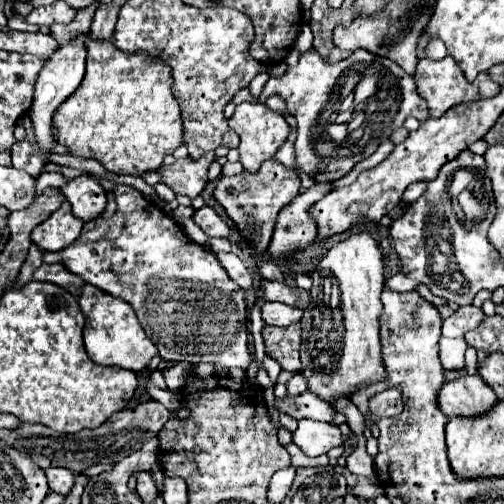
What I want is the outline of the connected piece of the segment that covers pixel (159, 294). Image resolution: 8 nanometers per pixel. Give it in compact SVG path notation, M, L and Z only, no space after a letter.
M117 185L113 189L113 195L117 211L111 219L97 217L89 221L83 227L79 239L75 239L61 251L47 251L43 261L61 263L71 273L83 277L83 281L133 305L145 333L157 345L159 355L165 361L207 361L213 365L221 365L223 369L241 367L243 371L247 371L253 363L253 353L247 339L249 311L245 291L233 283L233 279L225 273L213 251L187 239L181 227L171 217L167 217L155 203L151 203L139 189L131 185Z

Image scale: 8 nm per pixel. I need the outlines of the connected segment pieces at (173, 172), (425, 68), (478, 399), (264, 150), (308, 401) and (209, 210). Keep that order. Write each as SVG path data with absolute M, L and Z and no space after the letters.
M215 151L205 153L197 161L191 157L177 159L173 165L161 165L157 171L161 175L161 183L171 187L177 195L195 199L207 185L207 169L211 161L215 161Z
M447 55L445 59L439 59L439 61L431 61L431 59L425 59L425 57L419 59L417 71L415 71L415 83L417 83L417 93L429 105L431 117L441 117L453 105L469 103L469 101L477 101L477 99L485 99L485 97L495 97L501 91L501 87L485 71L479 73L473 83L469 83L465 79L461 67L455 63L455 59L451 55Z
M461 375L453 381L445 381L439 391L439 409L449 415L473 415L491 409L497 395L479 375Z
M249 101L239 103L235 107L233 117L229 119L229 125L241 137L241 143L239 143L237 149L241 153L241 163L243 163L245 171L251 171L251 173L255 173L265 159L271 159L275 155L275 151L285 143L285 139L289 135L289 125L287 125L283 113L273 111L263 103L249 103Z
M305 391L303 395L297 395L297 397L285 395L283 399L275 399L275 403L281 413L289 413L295 419L301 419L301 417L309 417L315 421L333 421L335 419L335 411L331 409L331 405L323 399L319 399L311 391Z
M201 207L195 211L193 221L209 235L209 237L229 237L231 229L229 225L223 221L223 217L213 209L213 207Z

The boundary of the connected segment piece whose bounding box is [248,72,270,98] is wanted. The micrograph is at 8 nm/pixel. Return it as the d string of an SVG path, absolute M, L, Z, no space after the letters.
M261 73L257 75L249 84L249 90L251 94L255 97L258 98L259 95L261 94L263 87L269 80L270 76L268 73Z

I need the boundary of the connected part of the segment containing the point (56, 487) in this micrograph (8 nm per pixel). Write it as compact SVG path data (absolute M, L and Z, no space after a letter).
M51 467L45 469L47 481L49 481L49 489L61 495L67 495L71 491L71 487L75 485L75 473L67 467Z

